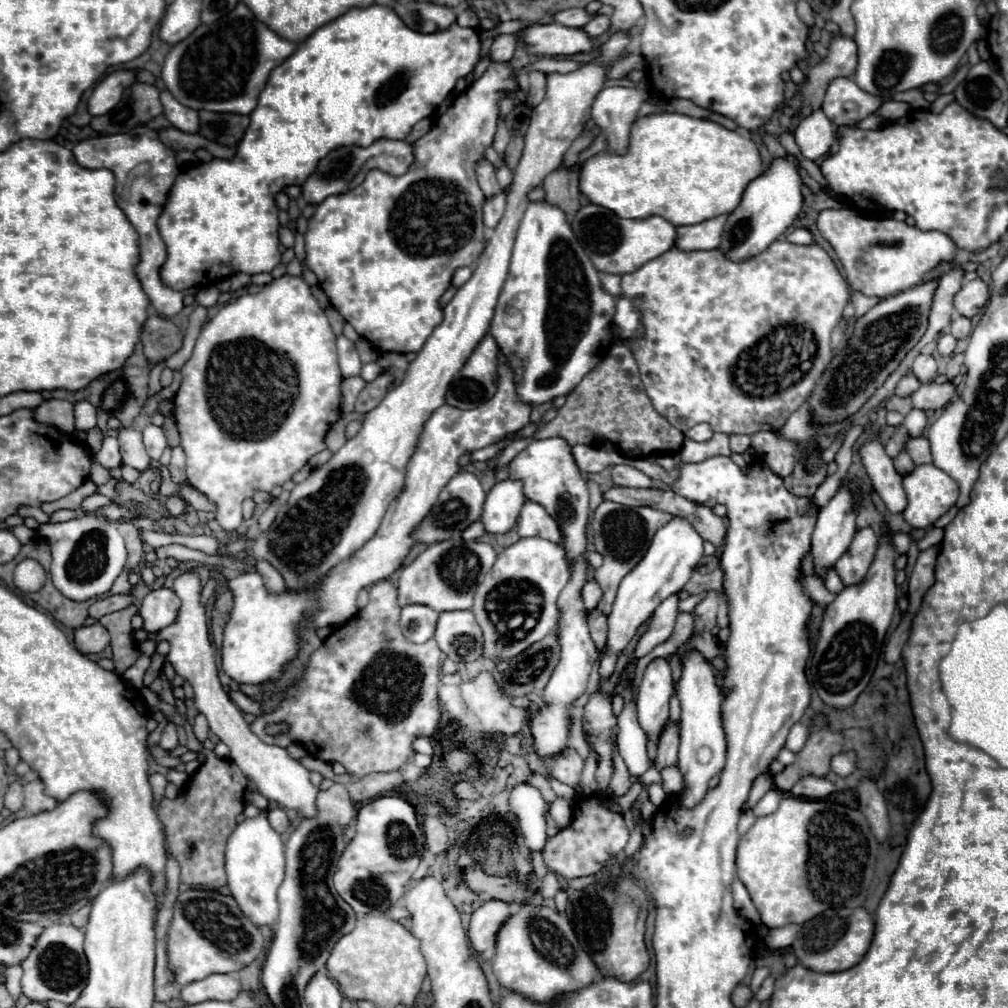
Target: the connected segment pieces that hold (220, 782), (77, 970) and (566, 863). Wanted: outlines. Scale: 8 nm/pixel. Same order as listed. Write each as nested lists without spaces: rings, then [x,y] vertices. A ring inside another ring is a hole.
[[[206,751],[206,761],[186,781],[176,799],[162,799],[158,803],[160,821],[166,825],[168,849],[180,865],[180,881],[190,887],[220,889],[226,885],[224,849],[230,833],[236,827],[236,817],[244,811],[246,777],[230,759],[218,759]]]
[[[52,923],[44,927],[38,943],[34,943],[30,955],[22,961],[22,993],[32,1001],[62,1001],[66,1005],[74,1003],[82,989],[86,987],[88,977],[88,963],[84,957],[84,933],[82,929],[70,923]]]
[[[588,797],[578,803],[570,827],[560,831],[556,837],[548,839],[548,843],[542,849],[542,859],[548,869],[570,881],[576,877],[594,875],[600,869],[604,869],[608,859],[618,855],[626,847],[626,843],[628,827],[624,823],[624,817],[608,811],[598,797]]]

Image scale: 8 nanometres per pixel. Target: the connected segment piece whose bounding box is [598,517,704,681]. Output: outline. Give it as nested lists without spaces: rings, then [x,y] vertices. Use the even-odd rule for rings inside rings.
[[[676,517],[668,525],[656,531],[652,545],[648,547],[638,567],[634,567],[634,571],[630,571],[618,587],[616,601],[608,615],[608,641],[602,651],[602,659],[598,667],[602,681],[614,673],[618,657],[624,653],[628,643],[636,637],[638,627],[654,613],[654,609],[666,597],[678,593],[686,585],[686,581],[690,579],[692,571],[702,561],[702,557],[704,557],[704,539],[696,533],[696,529],[686,519]]]

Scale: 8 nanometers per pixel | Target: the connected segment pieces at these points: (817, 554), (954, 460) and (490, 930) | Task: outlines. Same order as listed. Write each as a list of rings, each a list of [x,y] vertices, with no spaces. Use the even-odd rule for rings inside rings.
[[[842,485],[840,491],[830,499],[830,503],[818,513],[818,521],[812,533],[812,541],[810,541],[810,553],[814,557],[814,571],[820,579],[826,579],[826,571],[846,553],[846,547],[850,547],[854,533],[856,533],[856,503],[850,489]]]
[[[950,405],[944,407],[940,417],[928,429],[928,441],[932,451],[932,463],[946,471],[958,485],[960,497],[956,507],[964,507],[970,501],[972,485],[978,479],[978,457],[970,457],[960,447],[962,427],[956,425],[958,417],[950,417]]]
[[[488,901],[478,911],[472,913],[468,939],[472,949],[484,961],[492,961],[496,951],[496,933],[508,915],[510,915],[510,907],[504,901]]]

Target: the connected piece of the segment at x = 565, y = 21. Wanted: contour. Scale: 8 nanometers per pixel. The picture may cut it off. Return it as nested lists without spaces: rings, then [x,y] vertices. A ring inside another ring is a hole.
[[[566,9],[552,15],[552,19],[564,27],[584,27],[592,15],[588,15],[584,9]]]

